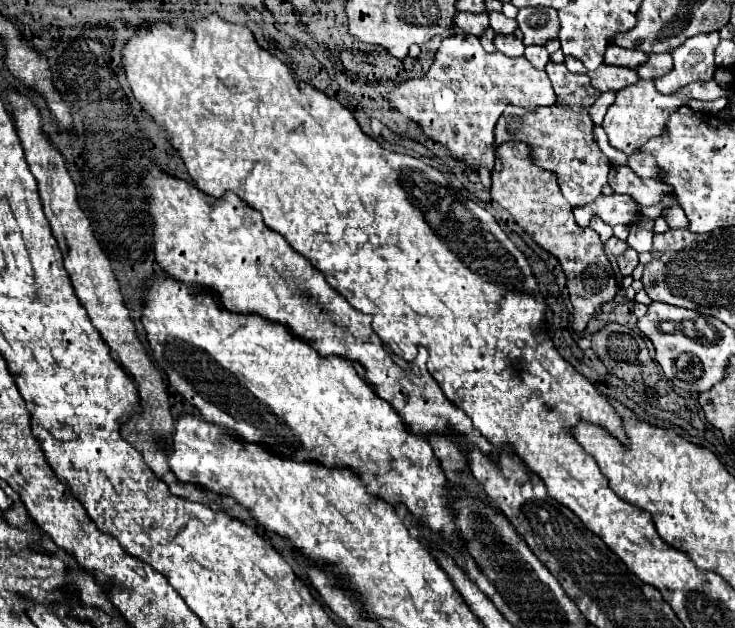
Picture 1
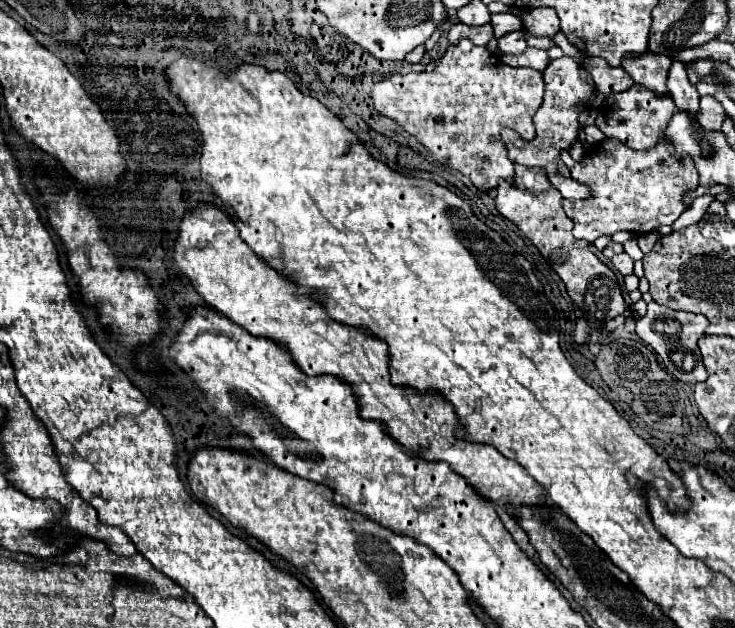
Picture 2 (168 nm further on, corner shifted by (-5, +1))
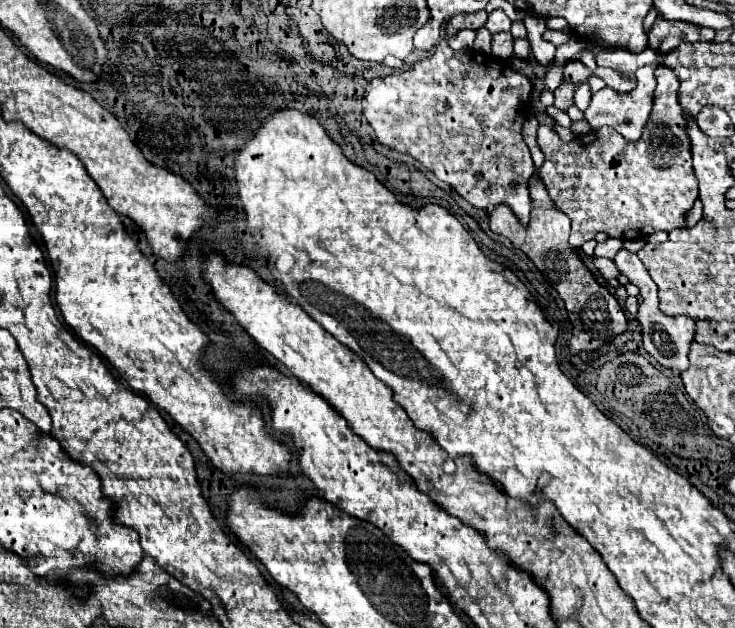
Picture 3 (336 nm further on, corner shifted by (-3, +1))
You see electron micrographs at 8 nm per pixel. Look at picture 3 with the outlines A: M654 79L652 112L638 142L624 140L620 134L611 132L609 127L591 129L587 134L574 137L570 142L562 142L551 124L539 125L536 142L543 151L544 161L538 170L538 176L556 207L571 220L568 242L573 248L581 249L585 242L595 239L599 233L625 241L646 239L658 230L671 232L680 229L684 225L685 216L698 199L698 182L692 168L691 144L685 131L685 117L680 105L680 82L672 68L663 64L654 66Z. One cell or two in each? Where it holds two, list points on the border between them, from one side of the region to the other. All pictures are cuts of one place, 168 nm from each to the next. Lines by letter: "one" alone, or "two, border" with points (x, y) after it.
A: one

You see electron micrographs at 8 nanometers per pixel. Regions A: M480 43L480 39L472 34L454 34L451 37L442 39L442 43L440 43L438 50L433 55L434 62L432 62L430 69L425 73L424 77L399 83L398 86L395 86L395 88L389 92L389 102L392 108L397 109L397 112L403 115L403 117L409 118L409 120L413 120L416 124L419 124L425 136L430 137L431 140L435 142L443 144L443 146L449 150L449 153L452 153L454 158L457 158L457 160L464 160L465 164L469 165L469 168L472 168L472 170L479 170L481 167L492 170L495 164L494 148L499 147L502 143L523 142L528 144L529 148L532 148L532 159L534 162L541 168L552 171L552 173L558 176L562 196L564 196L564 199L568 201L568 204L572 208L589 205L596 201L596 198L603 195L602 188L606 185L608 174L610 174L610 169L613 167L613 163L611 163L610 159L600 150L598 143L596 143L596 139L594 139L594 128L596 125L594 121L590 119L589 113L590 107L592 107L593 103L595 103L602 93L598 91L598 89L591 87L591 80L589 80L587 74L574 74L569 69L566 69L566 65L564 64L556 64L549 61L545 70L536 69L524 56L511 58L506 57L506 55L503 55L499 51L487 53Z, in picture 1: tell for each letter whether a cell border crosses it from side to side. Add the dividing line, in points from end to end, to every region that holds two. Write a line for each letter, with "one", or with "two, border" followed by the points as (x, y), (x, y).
A: two, border (545, 70), (554, 93), (553, 103), (533, 109), (510, 103), (495, 122), (494, 147)

